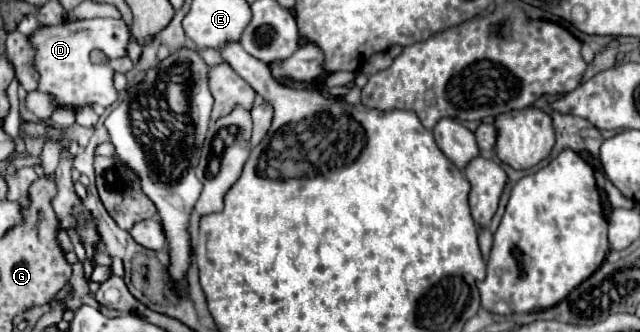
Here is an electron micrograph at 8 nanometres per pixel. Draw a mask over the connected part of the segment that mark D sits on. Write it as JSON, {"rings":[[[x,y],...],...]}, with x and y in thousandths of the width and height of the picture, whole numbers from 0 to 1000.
{"rings":[[[144,54],[122,66],[100,66],[91,78],[72,78],[47,108],[47,127],[56,151],[56,211],[63,223],[63,271],[84,283],[91,319],[128,325],[134,313],[172,319],[181,307],[184,277],[178,265],[175,229],[178,211],[159,187],[144,193],[141,157],[159,151],[169,181],[197,169],[203,90],[194,60],[178,54]]]}

